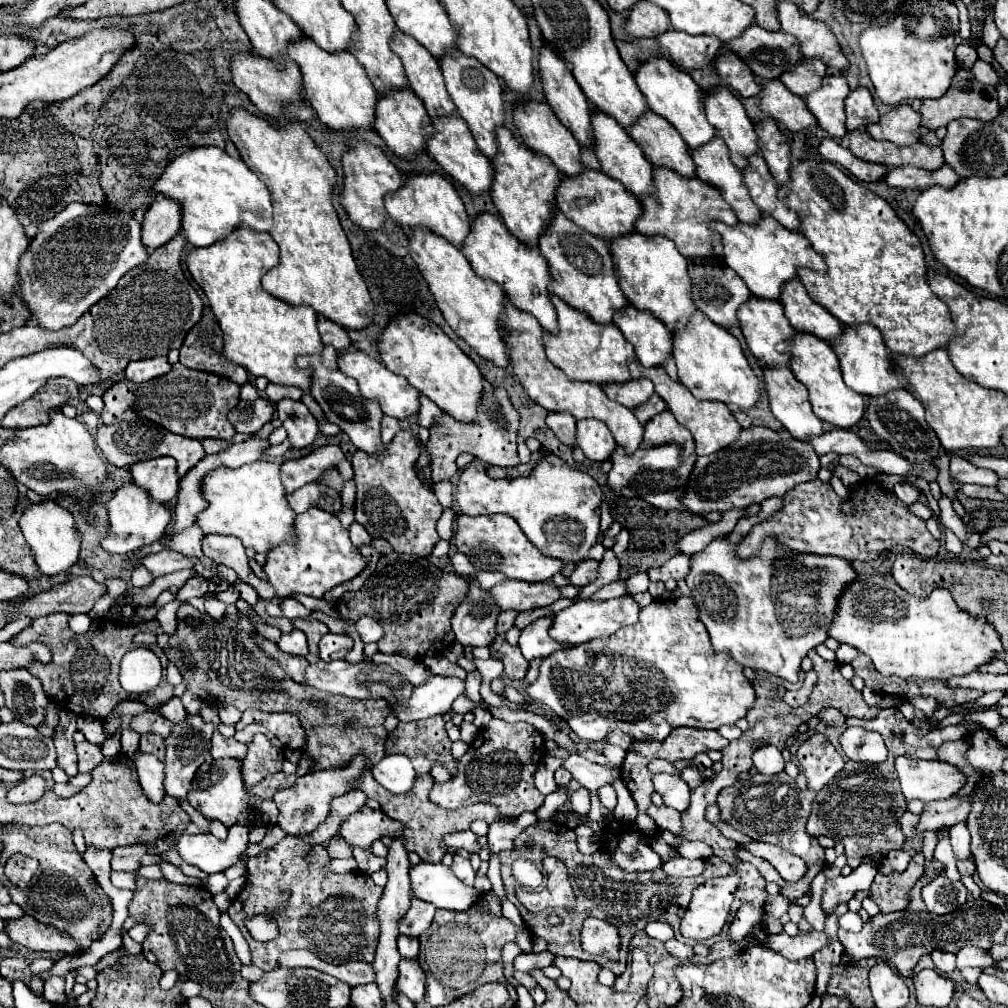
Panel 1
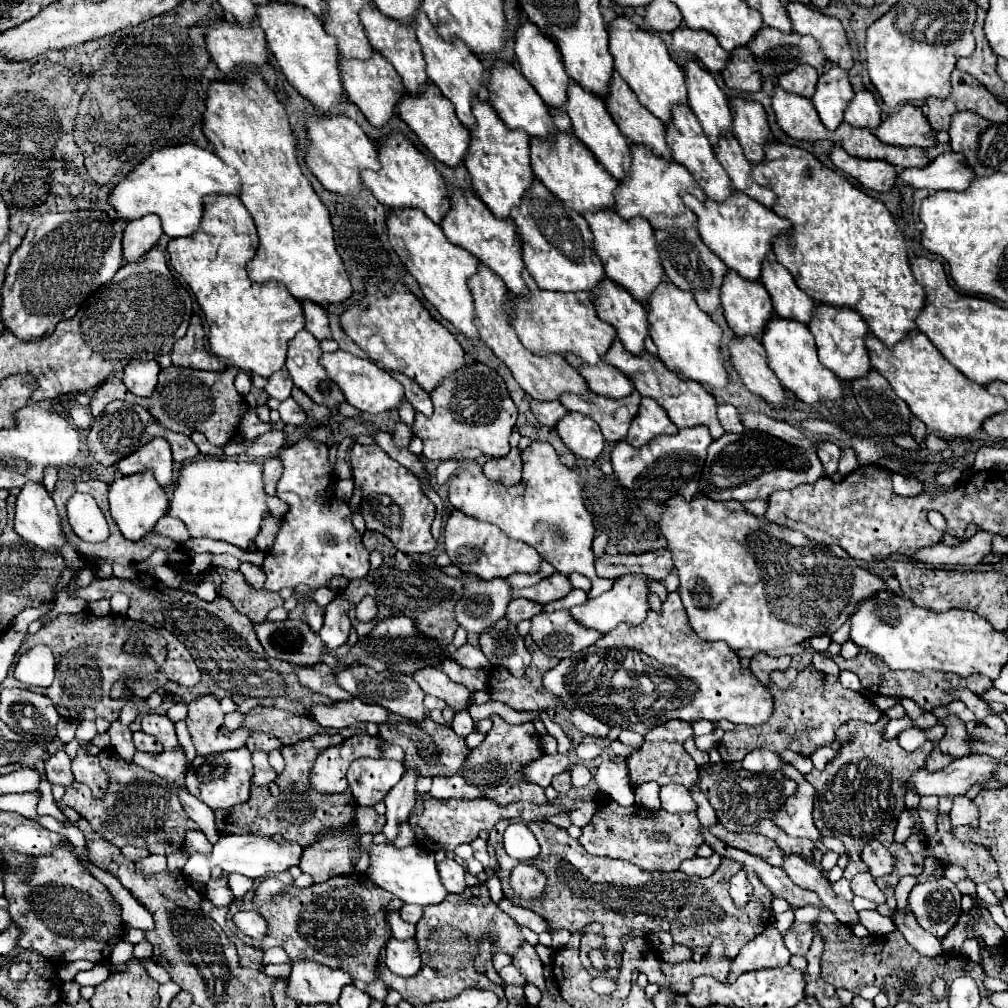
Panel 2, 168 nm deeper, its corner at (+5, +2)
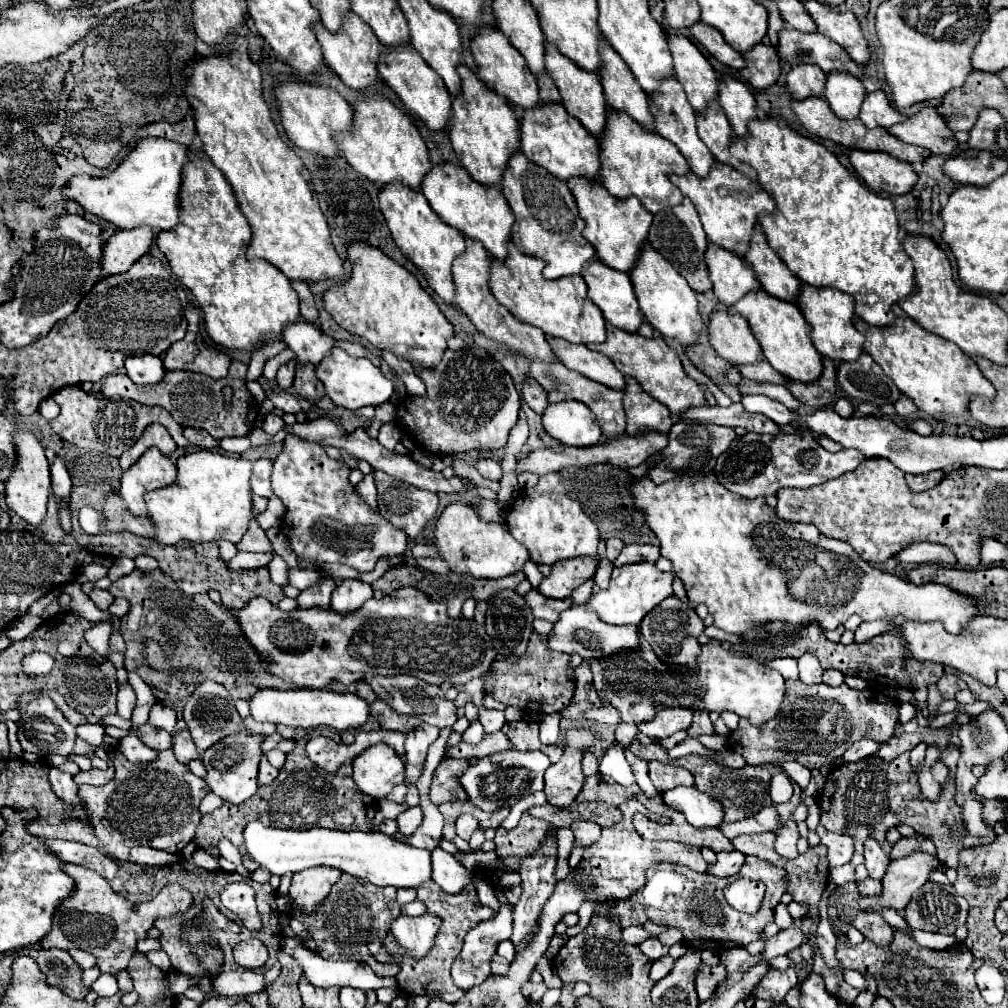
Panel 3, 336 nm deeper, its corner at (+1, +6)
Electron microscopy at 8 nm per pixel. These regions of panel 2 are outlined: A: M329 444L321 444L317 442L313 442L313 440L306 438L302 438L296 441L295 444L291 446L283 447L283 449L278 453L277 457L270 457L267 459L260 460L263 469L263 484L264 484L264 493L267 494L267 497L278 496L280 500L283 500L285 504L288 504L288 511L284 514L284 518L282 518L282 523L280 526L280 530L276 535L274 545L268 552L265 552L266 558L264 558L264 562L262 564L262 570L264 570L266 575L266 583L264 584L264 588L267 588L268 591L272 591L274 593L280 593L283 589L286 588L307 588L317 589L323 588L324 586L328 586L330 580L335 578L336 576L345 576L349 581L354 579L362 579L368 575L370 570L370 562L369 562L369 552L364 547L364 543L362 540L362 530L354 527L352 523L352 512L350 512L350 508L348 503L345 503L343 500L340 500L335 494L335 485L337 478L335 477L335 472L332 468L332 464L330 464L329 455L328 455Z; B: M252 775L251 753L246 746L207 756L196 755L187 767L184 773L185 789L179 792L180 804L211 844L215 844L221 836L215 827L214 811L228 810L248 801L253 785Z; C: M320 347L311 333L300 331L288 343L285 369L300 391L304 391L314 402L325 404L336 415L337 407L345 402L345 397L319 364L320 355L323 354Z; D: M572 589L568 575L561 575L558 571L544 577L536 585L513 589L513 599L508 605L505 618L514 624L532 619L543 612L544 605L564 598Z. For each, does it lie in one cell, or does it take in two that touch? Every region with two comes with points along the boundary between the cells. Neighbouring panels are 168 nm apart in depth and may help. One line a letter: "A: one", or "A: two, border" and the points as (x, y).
A: two, border (277, 457), (282, 471), (275, 484), (275, 495)
B: two, border (185, 789), (203, 801), (213, 811)
C: one
D: two, border (513, 599), (527, 598), (543, 605)

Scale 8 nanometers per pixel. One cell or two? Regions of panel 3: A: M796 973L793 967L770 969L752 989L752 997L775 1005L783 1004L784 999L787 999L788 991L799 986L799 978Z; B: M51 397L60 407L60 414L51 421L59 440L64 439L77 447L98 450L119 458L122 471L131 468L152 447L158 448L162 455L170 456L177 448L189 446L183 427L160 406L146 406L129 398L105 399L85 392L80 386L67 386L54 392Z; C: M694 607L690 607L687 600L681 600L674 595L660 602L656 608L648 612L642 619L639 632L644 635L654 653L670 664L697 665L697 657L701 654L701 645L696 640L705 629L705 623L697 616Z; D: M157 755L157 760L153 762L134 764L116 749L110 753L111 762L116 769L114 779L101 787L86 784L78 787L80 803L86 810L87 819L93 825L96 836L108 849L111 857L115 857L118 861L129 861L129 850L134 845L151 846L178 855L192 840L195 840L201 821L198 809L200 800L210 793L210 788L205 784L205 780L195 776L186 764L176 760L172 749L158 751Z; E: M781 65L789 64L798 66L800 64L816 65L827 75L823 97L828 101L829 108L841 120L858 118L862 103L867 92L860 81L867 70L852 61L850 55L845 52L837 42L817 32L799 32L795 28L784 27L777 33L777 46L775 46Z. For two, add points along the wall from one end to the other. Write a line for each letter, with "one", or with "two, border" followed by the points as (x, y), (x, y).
A: one
B: two, border (178, 447), (170, 434), (159, 423), (154, 422), (118, 457)
C: one
D: one
E: two, border (827, 75), (833, 69), (844, 69), (859, 78)

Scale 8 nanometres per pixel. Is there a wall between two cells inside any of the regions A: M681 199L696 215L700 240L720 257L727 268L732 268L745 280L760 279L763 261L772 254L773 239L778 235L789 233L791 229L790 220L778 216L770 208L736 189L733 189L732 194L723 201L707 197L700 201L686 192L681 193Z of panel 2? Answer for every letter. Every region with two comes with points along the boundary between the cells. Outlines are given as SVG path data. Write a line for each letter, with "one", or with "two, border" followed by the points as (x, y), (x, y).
A: one

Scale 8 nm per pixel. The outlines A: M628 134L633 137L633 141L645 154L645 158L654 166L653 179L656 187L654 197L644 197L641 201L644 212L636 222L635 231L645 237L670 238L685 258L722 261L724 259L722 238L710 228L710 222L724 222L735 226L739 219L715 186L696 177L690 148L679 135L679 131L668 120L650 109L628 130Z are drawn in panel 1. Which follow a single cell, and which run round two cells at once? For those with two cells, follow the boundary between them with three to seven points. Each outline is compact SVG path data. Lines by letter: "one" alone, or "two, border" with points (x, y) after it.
A: two, border (654, 167), (664, 166), (685, 177), (695, 177)

